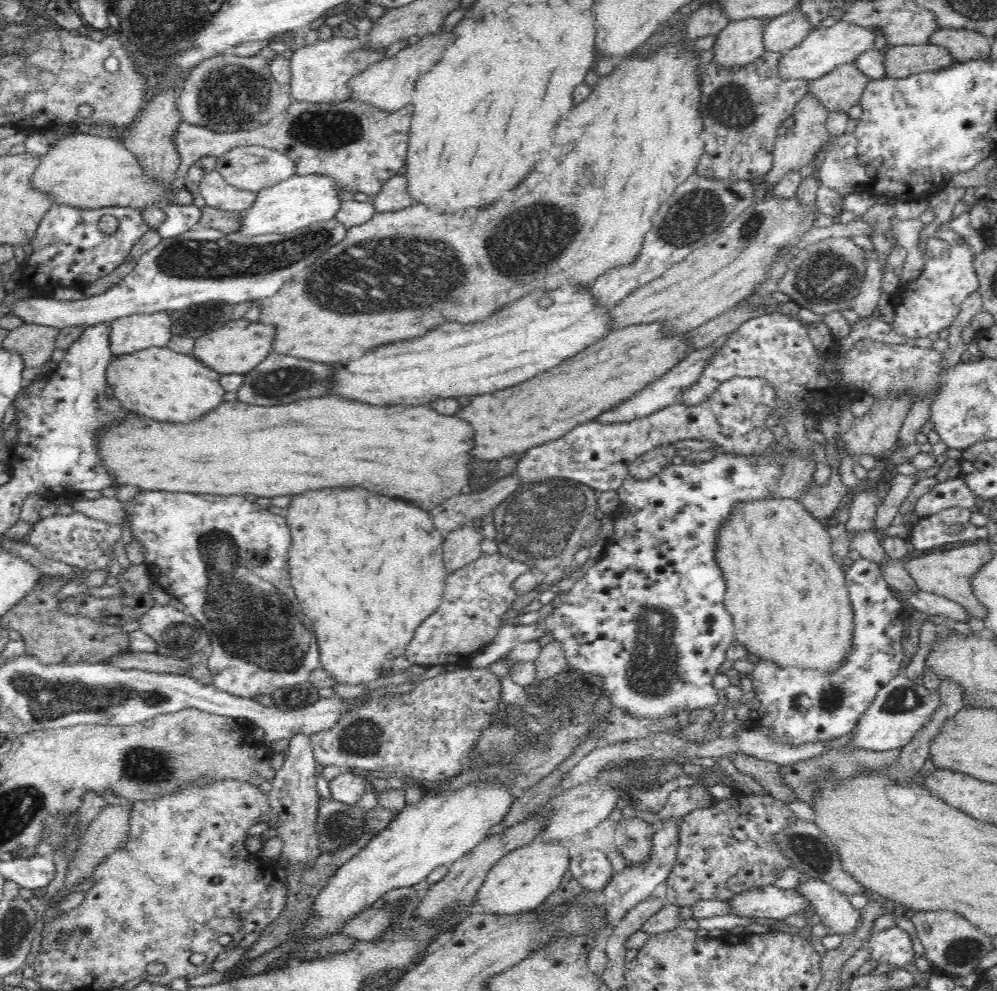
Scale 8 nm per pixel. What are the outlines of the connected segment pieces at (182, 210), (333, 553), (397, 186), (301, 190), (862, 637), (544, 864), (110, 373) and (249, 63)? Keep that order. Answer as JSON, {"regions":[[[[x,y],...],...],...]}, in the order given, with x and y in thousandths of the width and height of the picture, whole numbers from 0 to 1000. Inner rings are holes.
{"regions":[[[[172,204],[162,209],[166,221],[157,230],[161,240],[175,240],[188,232],[200,230],[203,212],[195,207],[177,207]]],[[[337,492],[337,494],[323,494],[323,496],[321,494],[305,496],[295,507],[292,506],[284,518],[293,542],[293,551],[289,555],[292,590],[295,592],[296,600],[301,606],[305,619],[313,628],[321,656],[322,674],[327,676],[331,684],[337,686],[339,691],[372,690],[372,688],[384,684],[387,678],[393,677],[395,665],[405,662],[421,630],[430,624],[430,621],[435,620],[443,609],[449,580],[443,555],[445,537],[434,530],[433,524],[425,515],[421,515],[413,509],[407,509],[407,507],[395,507],[393,503],[369,496],[365,492]]],[[[395,178],[388,182],[377,199],[372,201],[377,215],[393,214],[409,210],[415,200],[409,194],[407,178]]],[[[328,177],[293,178],[257,195],[257,206],[249,214],[244,215],[240,222],[240,235],[256,240],[264,236],[287,236],[318,224],[335,221],[344,204],[340,200],[340,195],[345,192]]],[[[863,563],[861,565],[856,565],[851,575],[848,576],[848,586],[849,591],[852,595],[853,608],[855,608],[855,614],[857,616],[857,633],[856,633],[856,654],[854,660],[847,665],[847,670],[841,674],[837,679],[828,679],[826,677],[812,676],[801,676],[800,674],[792,673],[786,674],[785,672],[780,672],[777,668],[772,668],[771,666],[762,666],[758,662],[754,662],[753,658],[748,655],[748,653],[736,648],[729,657],[729,665],[738,667],[740,664],[745,666],[754,666],[756,668],[756,676],[752,685],[754,686],[754,693],[757,698],[757,702],[749,706],[750,716],[752,716],[753,723],[751,724],[752,732],[763,732],[765,735],[769,735],[771,739],[775,739],[775,744],[777,745],[778,750],[788,750],[790,752],[796,752],[800,754],[806,751],[825,749],[824,747],[831,747],[839,745],[841,743],[847,743],[848,741],[853,741],[858,733],[860,732],[861,726],[873,714],[879,699],[883,698],[895,684],[901,682],[902,678],[905,676],[903,673],[903,668],[907,664],[906,654],[905,654],[905,643],[906,643],[906,630],[909,624],[915,620],[911,613],[907,613],[899,602],[897,602],[895,596],[893,596],[893,591],[889,587],[889,584],[885,581],[884,572],[881,571],[881,568],[871,564]]],[[[538,848],[533,853],[522,854],[507,862],[489,879],[486,889],[481,893],[475,911],[476,918],[480,917],[485,922],[521,922],[526,919],[534,920],[547,913],[548,906],[560,896],[572,870],[570,857],[564,855],[562,851],[562,848],[550,848],[550,850]]],[[[152,349],[114,360],[106,373],[106,384],[113,393],[116,404],[122,406],[122,410],[130,416],[154,422],[158,426],[197,426],[211,414],[216,414],[225,406],[226,394],[221,387],[221,380],[221,376],[203,367],[193,357],[177,356],[166,349]]],[[[222,53],[221,55],[201,62],[189,76],[180,82],[177,107],[183,118],[183,124],[203,126],[219,134],[235,134],[256,131],[267,125],[278,115],[284,114],[292,104],[292,96],[287,89],[272,76],[270,61],[258,54],[256,57],[237,57]]]]}

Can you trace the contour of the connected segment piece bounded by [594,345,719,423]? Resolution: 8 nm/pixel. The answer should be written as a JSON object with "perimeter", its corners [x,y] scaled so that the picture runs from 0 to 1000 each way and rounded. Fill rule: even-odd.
{"perimeter":[[[713,348],[693,355],[684,363],[681,363],[672,373],[669,373],[669,376],[665,377],[664,380],[651,385],[649,391],[646,391],[641,397],[635,398],[632,402],[628,402],[622,410],[616,410],[614,414],[608,414],[608,416],[600,419],[596,424],[606,427],[632,426],[638,424],[638,422],[644,422],[660,414],[665,414],[667,411],[679,408],[683,394],[687,395],[691,390],[694,390],[694,386],[697,386],[701,382],[702,376],[705,376],[711,363],[718,356],[721,356],[721,354],[716,352],[716,350],[713,351]]]}

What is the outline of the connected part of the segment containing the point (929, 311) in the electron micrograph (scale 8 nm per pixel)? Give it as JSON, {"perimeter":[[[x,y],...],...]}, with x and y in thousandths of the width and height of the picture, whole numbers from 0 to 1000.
{"perimeter":[[[968,242],[963,246],[955,246],[947,256],[932,259],[929,268],[913,287],[905,286],[894,297],[898,321],[893,331],[907,341],[923,341],[933,335],[951,332],[962,316],[965,304],[977,294],[982,293],[982,284],[976,264],[980,253]]]}

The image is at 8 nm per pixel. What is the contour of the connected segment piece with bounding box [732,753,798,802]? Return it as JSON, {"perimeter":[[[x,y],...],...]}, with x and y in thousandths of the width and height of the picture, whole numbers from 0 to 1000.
{"perimeter":[[[740,760],[734,769],[738,776],[752,782],[776,805],[786,809],[800,807],[800,804],[796,803],[796,797],[788,794],[786,786],[782,782],[782,772],[772,768],[764,768],[745,760]]]}

